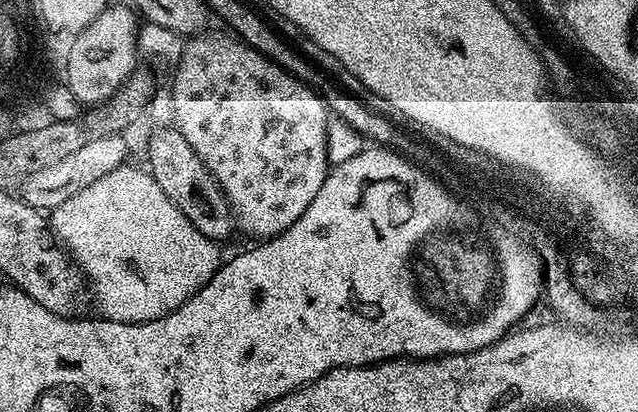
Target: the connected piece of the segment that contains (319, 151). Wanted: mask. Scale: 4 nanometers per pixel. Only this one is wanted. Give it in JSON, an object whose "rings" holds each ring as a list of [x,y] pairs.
{"rings":[[[195,35],[185,41],[178,69],[174,72],[174,89],[170,92],[170,104],[174,107],[173,127],[200,154],[200,162],[222,187],[222,193],[234,213],[234,222],[254,238],[279,236],[308,206],[312,198],[324,186],[324,178],[330,173],[332,157],[328,148],[332,113],[321,95],[313,92],[309,83],[290,76],[276,62],[264,54],[249,48],[242,39],[233,35]]]}

